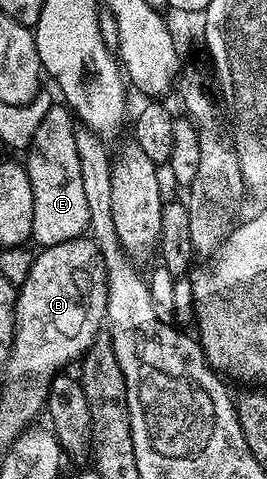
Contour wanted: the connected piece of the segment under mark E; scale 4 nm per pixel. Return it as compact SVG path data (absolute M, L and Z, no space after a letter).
M54 104L45 114L37 132L35 132L25 158L26 172L32 186L32 239L38 241L40 247L58 245L80 239L88 229L90 210L87 208L87 198L84 197L83 178L80 173L79 154L75 145L77 126L73 114L63 104Z

